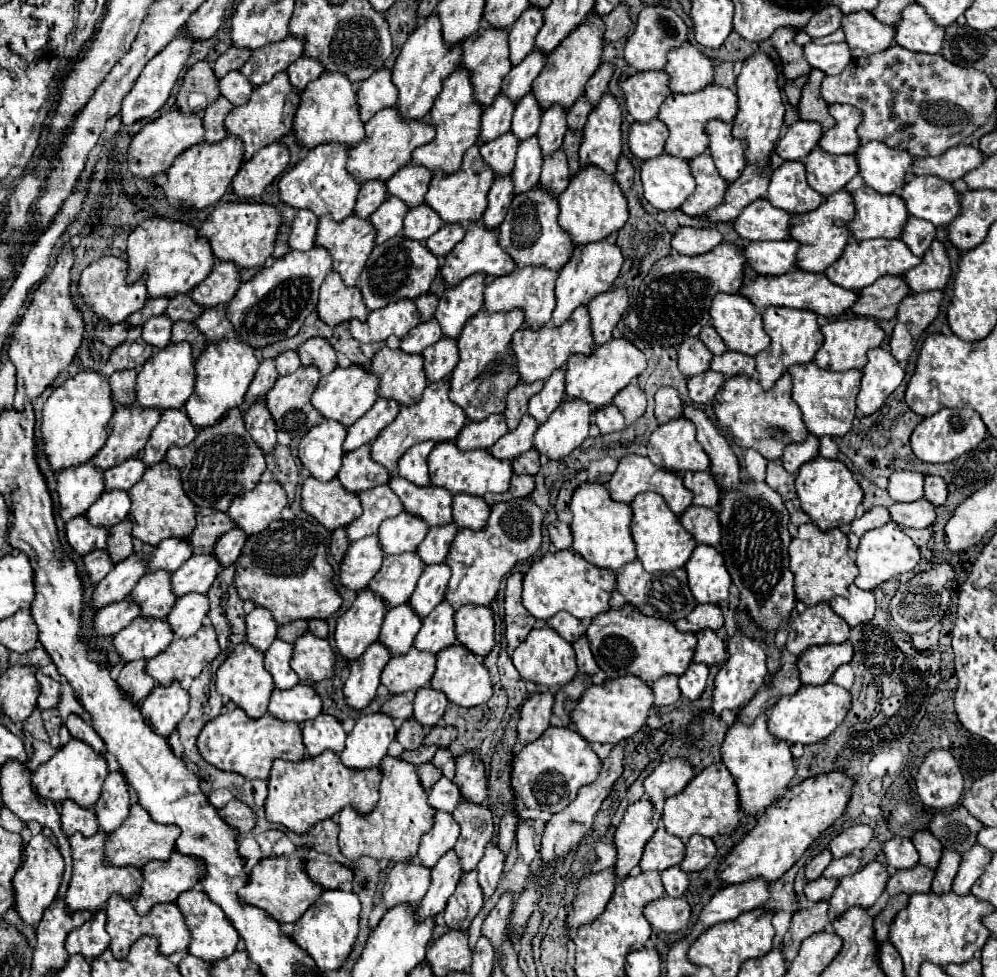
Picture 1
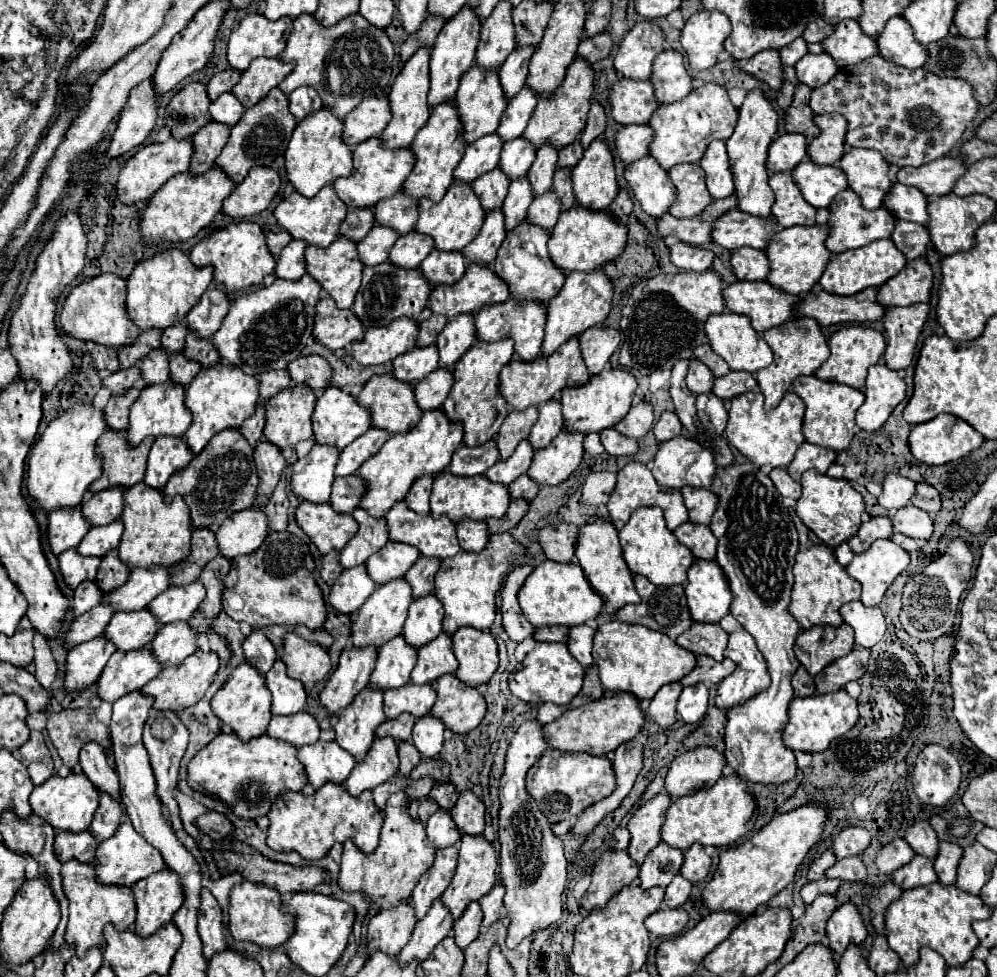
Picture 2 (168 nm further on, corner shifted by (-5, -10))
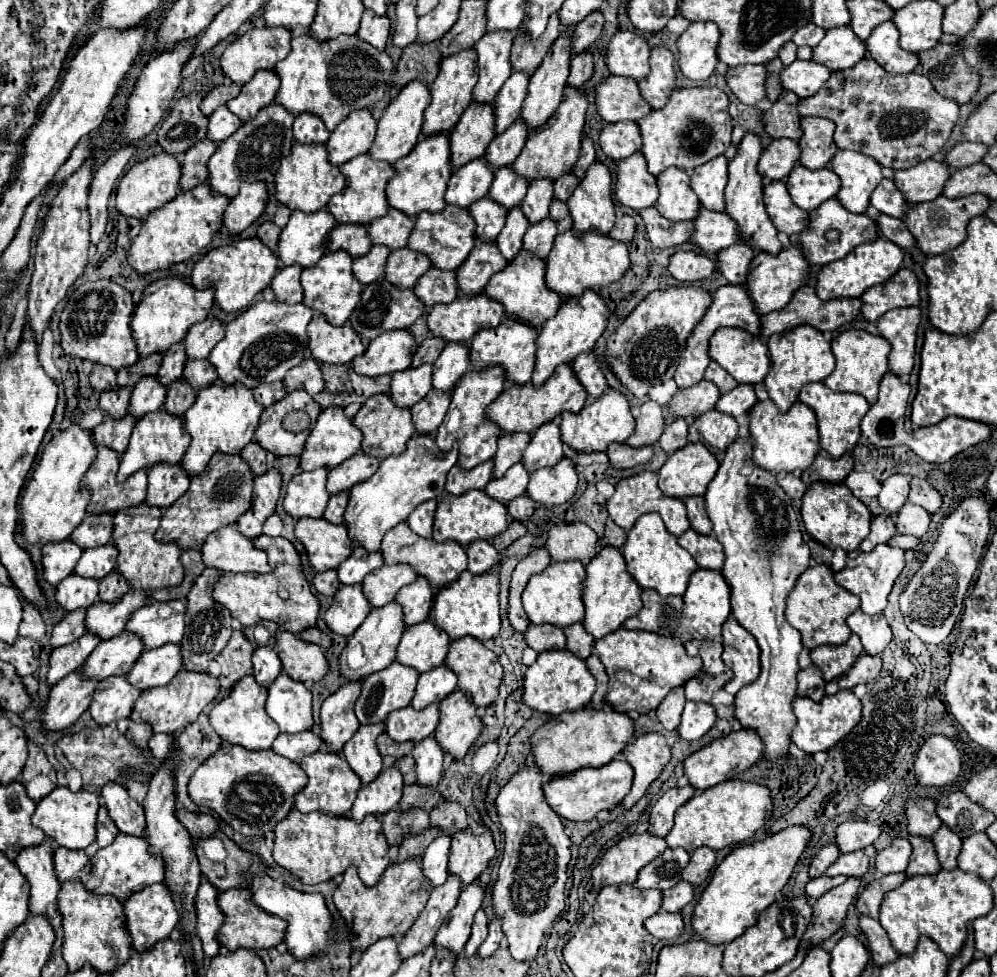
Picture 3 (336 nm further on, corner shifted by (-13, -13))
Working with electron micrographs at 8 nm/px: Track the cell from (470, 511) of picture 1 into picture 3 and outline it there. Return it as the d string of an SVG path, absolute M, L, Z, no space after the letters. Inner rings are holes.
M485 539L469 543L467 545L467 557L469 557L469 567L467 569L475 575L489 571L499 561L497 549Z

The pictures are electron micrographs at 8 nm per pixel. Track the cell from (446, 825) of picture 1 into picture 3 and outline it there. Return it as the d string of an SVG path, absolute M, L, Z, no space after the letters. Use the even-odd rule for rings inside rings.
M449 875L443 885L431 889L431 897L425 909L413 923L411 931L407 931L407 935L399 941L399 955L403 959L423 951L429 943L433 943L433 937L437 935L443 919L457 905L459 889L461 889L461 883L459 879L455 879L455 875Z

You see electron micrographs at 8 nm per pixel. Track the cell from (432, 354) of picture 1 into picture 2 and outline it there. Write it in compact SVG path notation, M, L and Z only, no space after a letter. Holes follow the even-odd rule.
M437 368L435 372L431 372L431 376L427 376L427 380L421 380L419 384L413 386L417 406L423 412L439 410L451 390L451 384L453 384L451 372L445 368Z

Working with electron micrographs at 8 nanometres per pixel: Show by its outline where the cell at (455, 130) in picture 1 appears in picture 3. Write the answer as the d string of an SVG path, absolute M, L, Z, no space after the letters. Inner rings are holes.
M441 131L441 133L435 133L431 137L421 139L407 157L403 157L395 163L397 175L387 185L389 205L411 215L411 217L417 217L421 211L431 211L431 213L443 211L447 205L445 203L447 183L449 183L449 177L453 173L449 153L451 151L449 151L449 135L447 133Z

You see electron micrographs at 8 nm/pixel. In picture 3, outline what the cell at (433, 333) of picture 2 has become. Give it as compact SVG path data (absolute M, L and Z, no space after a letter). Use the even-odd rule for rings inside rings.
M435 335L433 337L427 337L421 345L419 345L419 349L415 351L415 355L413 355L413 367L419 367L419 365L423 365L423 363L435 363L435 359L439 357L439 353L443 351L443 343L439 343L439 339L435 339Z

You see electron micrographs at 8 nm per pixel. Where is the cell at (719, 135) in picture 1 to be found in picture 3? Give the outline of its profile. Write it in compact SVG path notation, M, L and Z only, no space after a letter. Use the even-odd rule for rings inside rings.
M719 155L705 165L695 167L691 175L691 189L697 193L701 205L711 211L725 211L723 191L727 185L727 157Z

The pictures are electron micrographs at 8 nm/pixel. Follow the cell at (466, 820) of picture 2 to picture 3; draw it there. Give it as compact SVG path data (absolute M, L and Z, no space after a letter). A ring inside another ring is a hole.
M471 827L457 831L451 843L449 873L461 877L463 885L475 881L495 855L495 843L491 831L485 827L481 835L473 835Z

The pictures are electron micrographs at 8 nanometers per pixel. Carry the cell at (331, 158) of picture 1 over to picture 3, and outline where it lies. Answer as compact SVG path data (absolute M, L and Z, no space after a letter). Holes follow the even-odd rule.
M327 209L311 215L293 211L279 237L279 259L283 265L299 263L301 267L313 267L325 255L327 235L335 225L335 217Z

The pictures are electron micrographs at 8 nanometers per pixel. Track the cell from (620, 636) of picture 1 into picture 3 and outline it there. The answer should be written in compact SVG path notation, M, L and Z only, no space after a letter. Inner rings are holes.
M617 629L609 633L607 637L599 639L595 643L599 651L599 659L607 669L609 675L609 691L607 691L607 703L615 711L637 711L637 713L649 713L655 709L665 695L687 683L691 677L695 677L703 663L699 659L689 657L683 643L675 637L661 637L657 633L647 631L631 631L631 629Z

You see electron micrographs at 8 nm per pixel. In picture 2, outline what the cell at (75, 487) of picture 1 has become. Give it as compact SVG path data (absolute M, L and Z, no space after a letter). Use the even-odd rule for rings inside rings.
M81 506L71 512L55 510L49 514L47 540L55 556L65 552L67 548L77 548L87 532L89 532L89 524L83 520Z

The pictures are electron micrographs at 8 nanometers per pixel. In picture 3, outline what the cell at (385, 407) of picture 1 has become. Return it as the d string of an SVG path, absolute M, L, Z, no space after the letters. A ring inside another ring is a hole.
M357 453L351 459L343 461L339 467L333 467L327 477L327 489L331 495L351 489L355 483L367 479L373 475L373 471L379 467L379 459L371 459L369 455Z

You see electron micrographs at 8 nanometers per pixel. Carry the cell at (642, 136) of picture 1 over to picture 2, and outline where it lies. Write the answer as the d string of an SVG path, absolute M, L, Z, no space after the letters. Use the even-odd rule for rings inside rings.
M621 126L615 134L615 150L625 164L631 160L639 160L639 156L647 156L647 144L651 142L651 128L647 126Z

